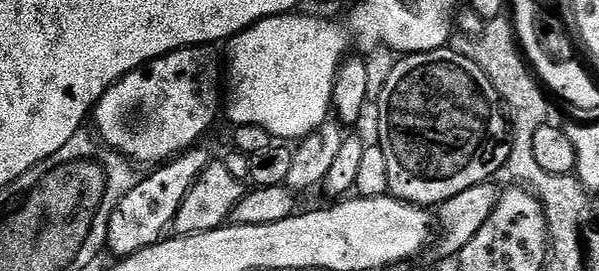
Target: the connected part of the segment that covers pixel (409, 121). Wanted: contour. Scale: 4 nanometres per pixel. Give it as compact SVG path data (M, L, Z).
M450 46L430 50L429 52L414 52L405 55L392 68L392 73L384 80L384 89L380 92L380 148L384 151L384 172L388 175L387 191L398 200L405 200L407 204L421 206L439 206L444 204L454 194L462 194L462 190L470 190L470 186L489 183L496 171L503 169L510 158L512 149L512 129L509 117L500 102L500 96L490 86L490 78L482 74L482 70L470 58L458 54Z

